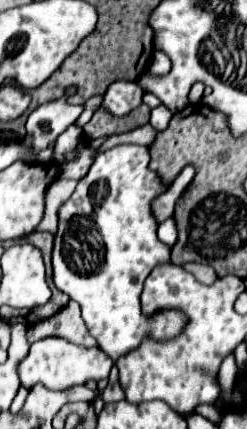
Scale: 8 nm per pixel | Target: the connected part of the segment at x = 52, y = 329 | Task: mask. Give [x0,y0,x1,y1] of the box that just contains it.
[28,300,98,348]

